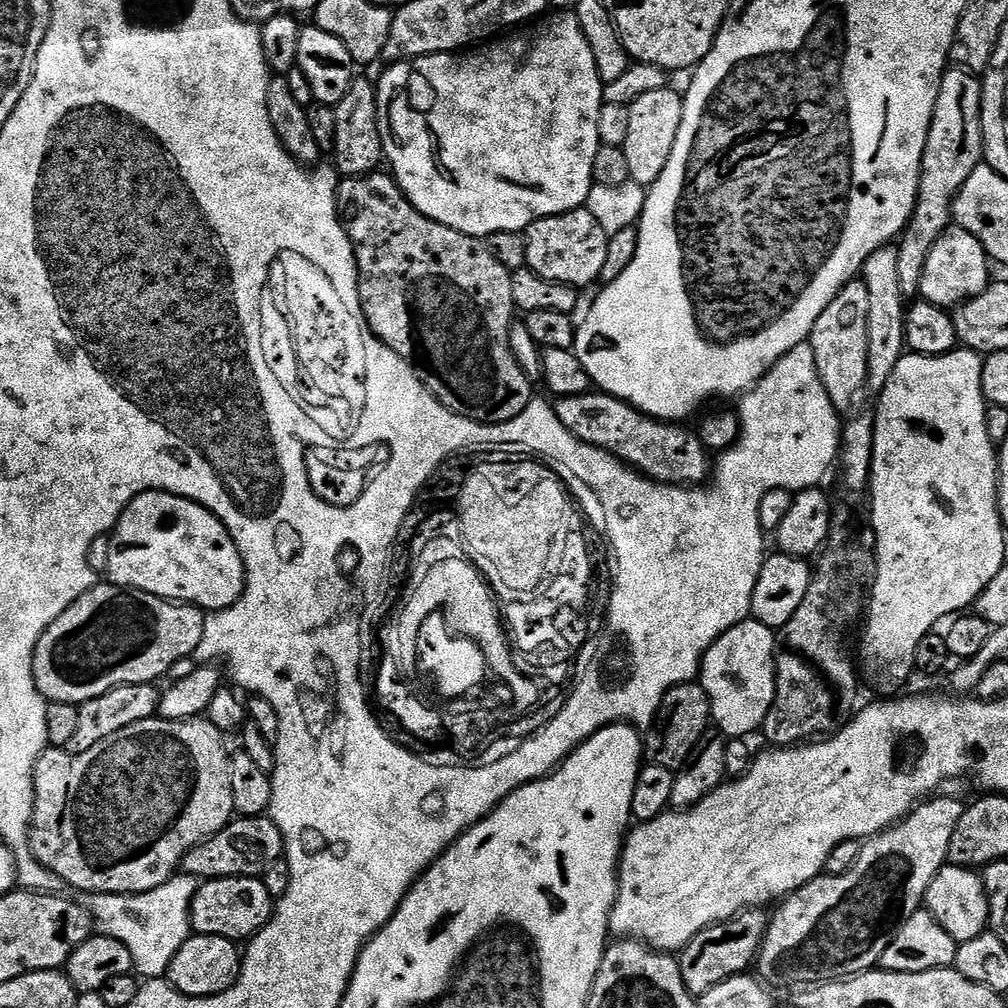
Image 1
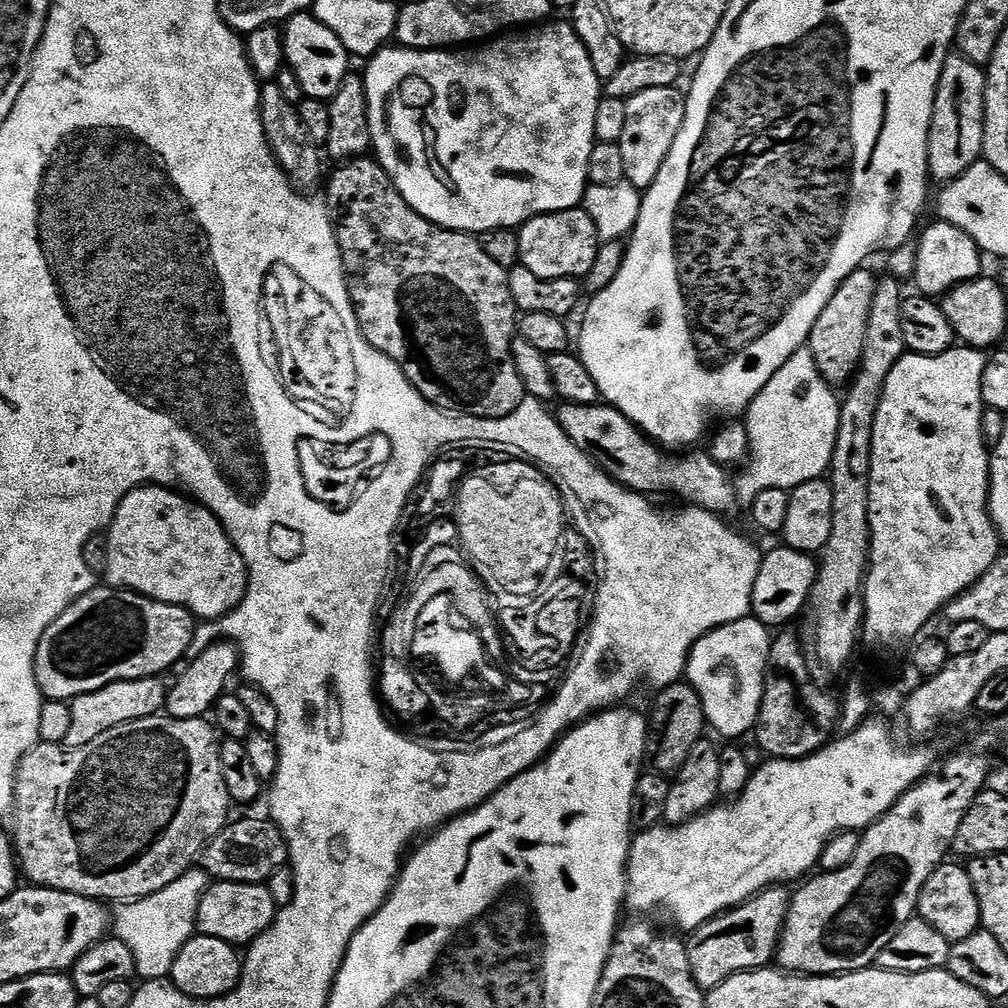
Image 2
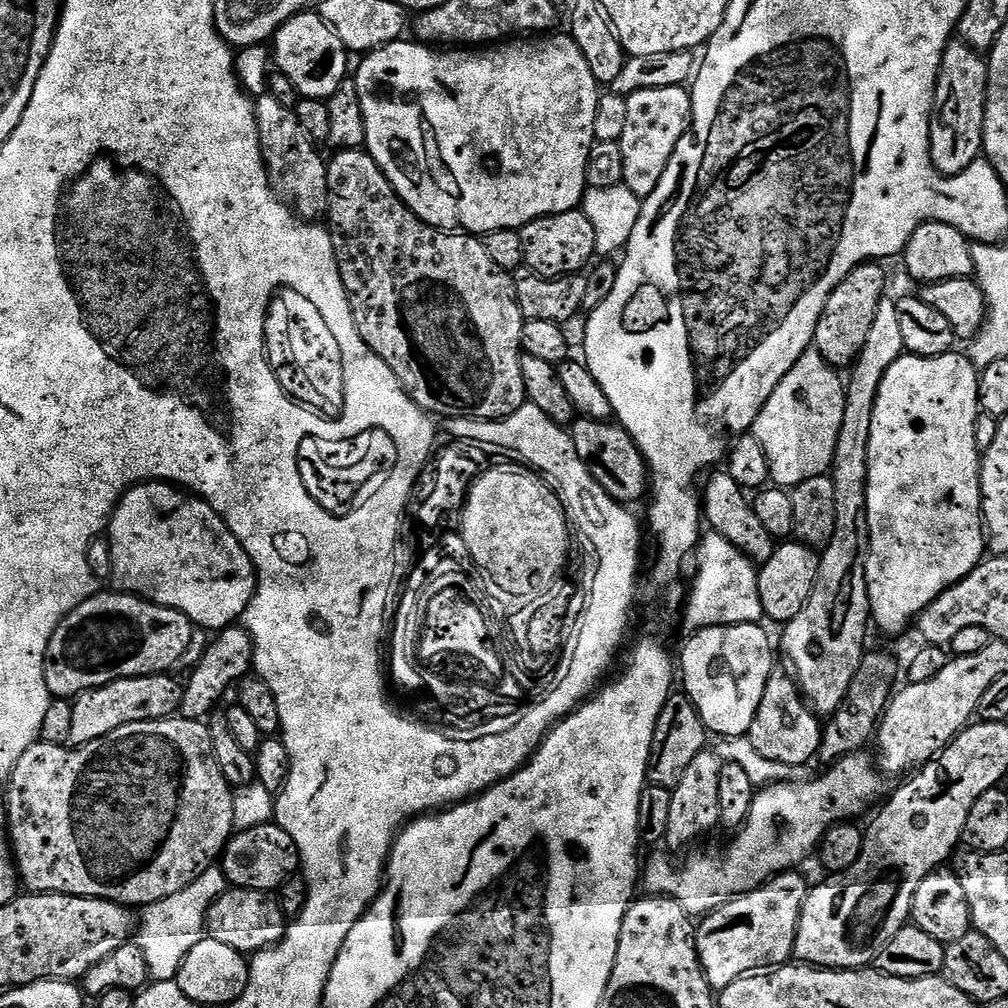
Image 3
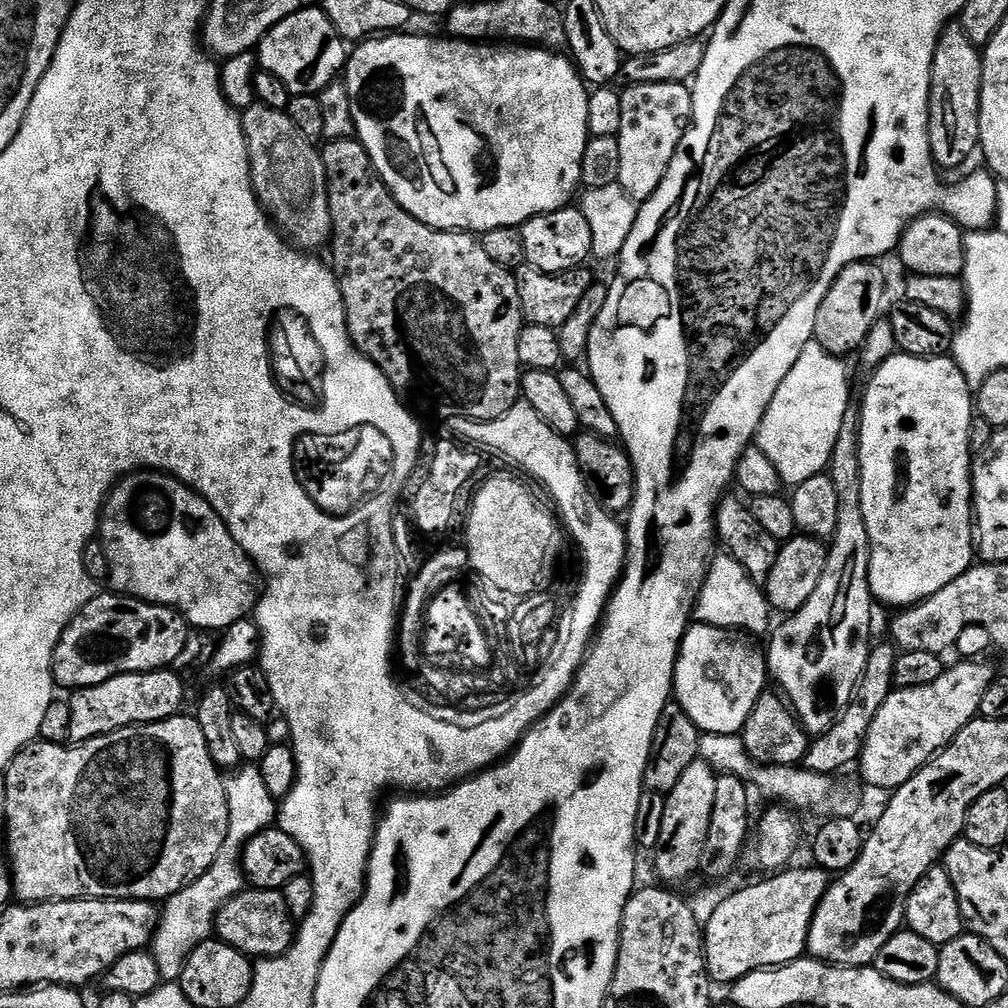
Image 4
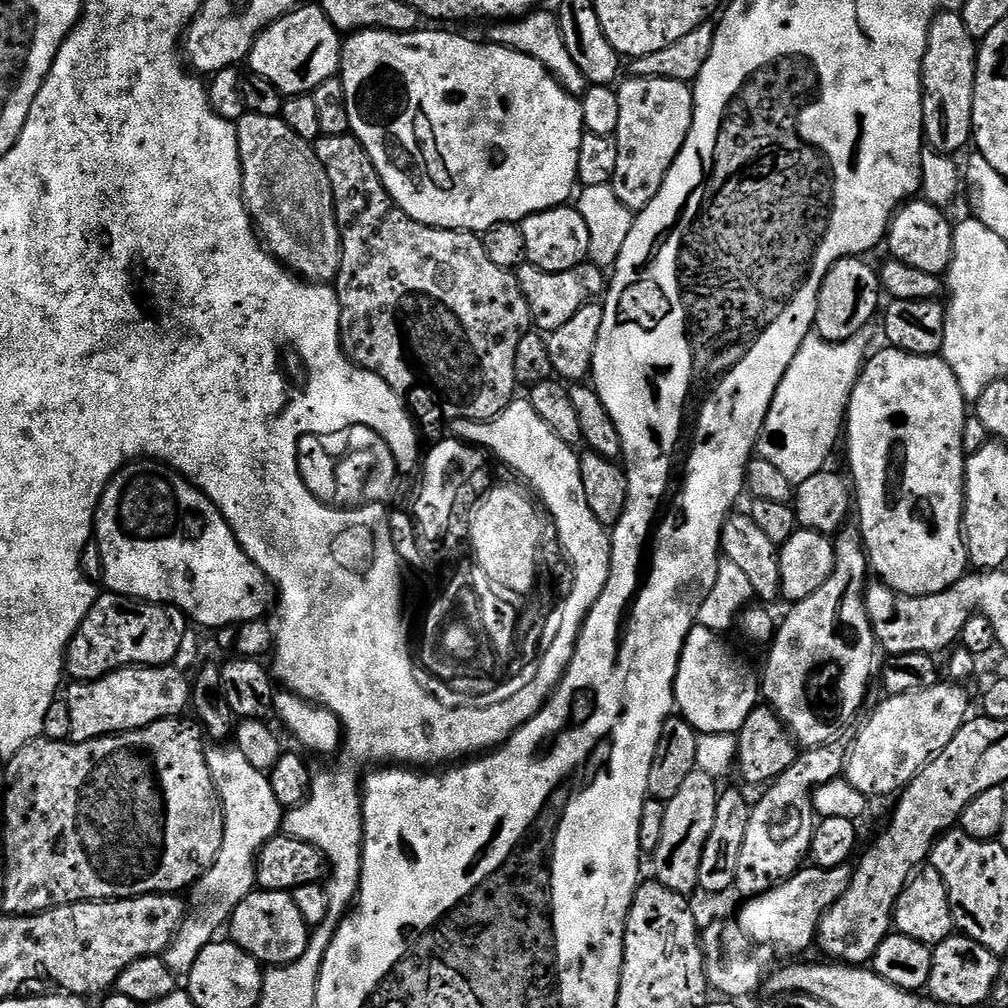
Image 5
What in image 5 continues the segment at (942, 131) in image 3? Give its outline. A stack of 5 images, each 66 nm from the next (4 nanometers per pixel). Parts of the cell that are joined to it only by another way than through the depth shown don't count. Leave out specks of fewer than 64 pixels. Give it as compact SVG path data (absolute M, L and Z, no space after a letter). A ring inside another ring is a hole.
M949 10L932 19L922 66L924 87L924 138L934 152L957 154L969 147L972 140L974 114L974 78L978 41L966 30L966 22L959 11Z

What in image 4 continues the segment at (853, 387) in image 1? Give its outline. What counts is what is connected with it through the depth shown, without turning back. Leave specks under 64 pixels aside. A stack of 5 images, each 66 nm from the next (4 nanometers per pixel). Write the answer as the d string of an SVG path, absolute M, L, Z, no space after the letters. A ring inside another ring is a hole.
M861 262L844 268L830 286L822 306L818 306L815 343L821 344L832 356L847 357L847 352L859 353L866 334L881 319L884 308L884 272L876 262Z

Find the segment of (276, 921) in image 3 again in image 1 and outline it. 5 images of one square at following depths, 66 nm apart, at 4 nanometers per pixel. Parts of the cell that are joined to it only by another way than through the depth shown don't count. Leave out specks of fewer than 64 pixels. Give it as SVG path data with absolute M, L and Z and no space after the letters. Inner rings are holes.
M227 876L205 880L192 899L192 932L198 936L221 936L229 942L244 942L267 926L273 911L274 897L266 890L263 879Z

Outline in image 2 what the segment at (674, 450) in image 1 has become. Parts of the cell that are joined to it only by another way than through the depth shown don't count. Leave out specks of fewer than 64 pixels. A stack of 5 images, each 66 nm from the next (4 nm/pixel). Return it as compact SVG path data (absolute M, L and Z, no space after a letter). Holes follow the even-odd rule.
M564 402L559 406L560 412L557 411L555 417L564 433L570 438L570 442L574 442L578 450L588 453L593 458L599 458L600 468L609 478L617 480L623 488L645 494L673 492L695 508L713 512L716 516L731 517L731 512L735 510L736 504L738 505L738 493L733 477L729 469L714 462L714 458L707 450L673 454L651 440L635 422L626 418L626 414L622 414L607 402L599 404Z

